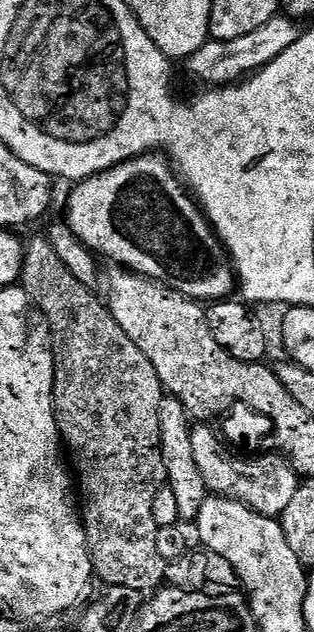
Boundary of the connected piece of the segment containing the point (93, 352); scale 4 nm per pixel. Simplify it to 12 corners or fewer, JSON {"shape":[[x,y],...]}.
{"shape":[[49,238],[20,286],[54,334],[54,416],[105,586],[168,566],[152,361]]}

